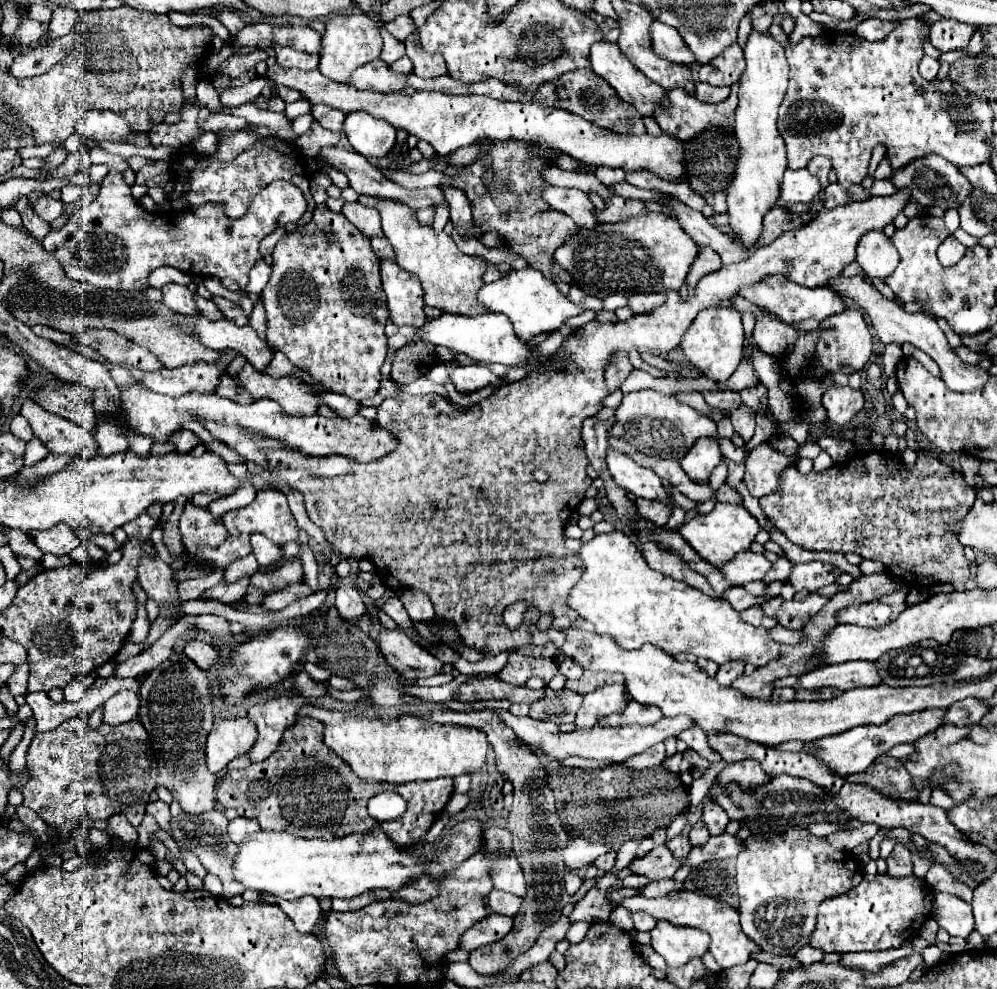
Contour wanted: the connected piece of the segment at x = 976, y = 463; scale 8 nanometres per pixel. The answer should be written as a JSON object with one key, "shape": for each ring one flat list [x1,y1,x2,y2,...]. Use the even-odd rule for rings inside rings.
{"shape":[[962,453,960,456,961,473,968,485,975,489,974,476,979,470,981,460,972,455]]}

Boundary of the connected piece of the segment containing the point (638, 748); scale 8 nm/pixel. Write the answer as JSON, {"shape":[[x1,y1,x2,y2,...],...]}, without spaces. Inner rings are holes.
{"shape":[[497,709,495,711,501,721,511,727,517,737,523,741,523,743,529,743,529,745,535,745,539,749,543,749,551,759,559,761,559,759,565,759,565,757,571,757,571,755,577,755,577,757,585,757,585,759,613,759,615,763,623,763,627,757,633,757,637,753,643,753,645,749,657,745,657,743,663,743,667,737,679,737,681,731,685,729,691,729,693,727,693,719,691,717,685,717,685,715,677,715,677,717,663,717,661,721,653,723,653,725,617,725,617,727,601,727,597,725,595,729,589,729,589,731,571,731,571,733,561,733,559,727,553,723,553,721,535,721,531,717,517,717,509,711,501,711]]}

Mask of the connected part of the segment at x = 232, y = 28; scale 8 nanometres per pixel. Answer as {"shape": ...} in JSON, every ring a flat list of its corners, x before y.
{"shape":[[223,9,223,11,219,11,217,15,215,15,227,29,229,29,229,33,231,35,237,35,243,27,245,27,245,21,239,17,239,13,237,11,229,11,229,9]]}

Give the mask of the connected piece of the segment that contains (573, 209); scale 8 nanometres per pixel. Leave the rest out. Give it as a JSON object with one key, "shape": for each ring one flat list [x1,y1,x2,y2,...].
{"shape":[[547,187,543,193,541,193,541,191,531,191,531,197,541,197,541,195,543,195,543,199,545,199,551,207,555,207,555,209,559,209,561,213,569,215,569,217,575,221,577,227,597,227,599,221,597,221,597,217,593,217,595,205,591,203,591,199,589,199,587,193,583,193,583,191,579,191,579,189,563,189,563,187]]}

